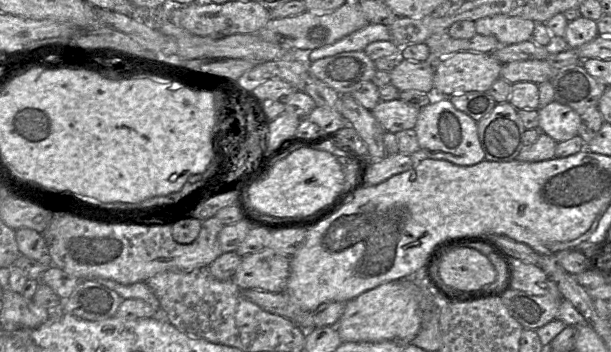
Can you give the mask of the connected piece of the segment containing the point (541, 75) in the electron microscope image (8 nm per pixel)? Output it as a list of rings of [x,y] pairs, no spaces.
[[[546,59],[523,60],[503,64],[500,77],[510,84],[523,81],[540,84],[550,81],[554,77],[554,71]]]

